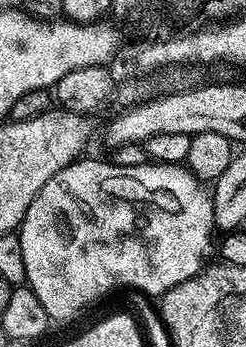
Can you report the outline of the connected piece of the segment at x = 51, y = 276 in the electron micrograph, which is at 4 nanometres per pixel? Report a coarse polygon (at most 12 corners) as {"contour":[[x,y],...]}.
{"contour":[[81,157],[18,228],[52,321],[193,279],[212,197],[187,166]]}

